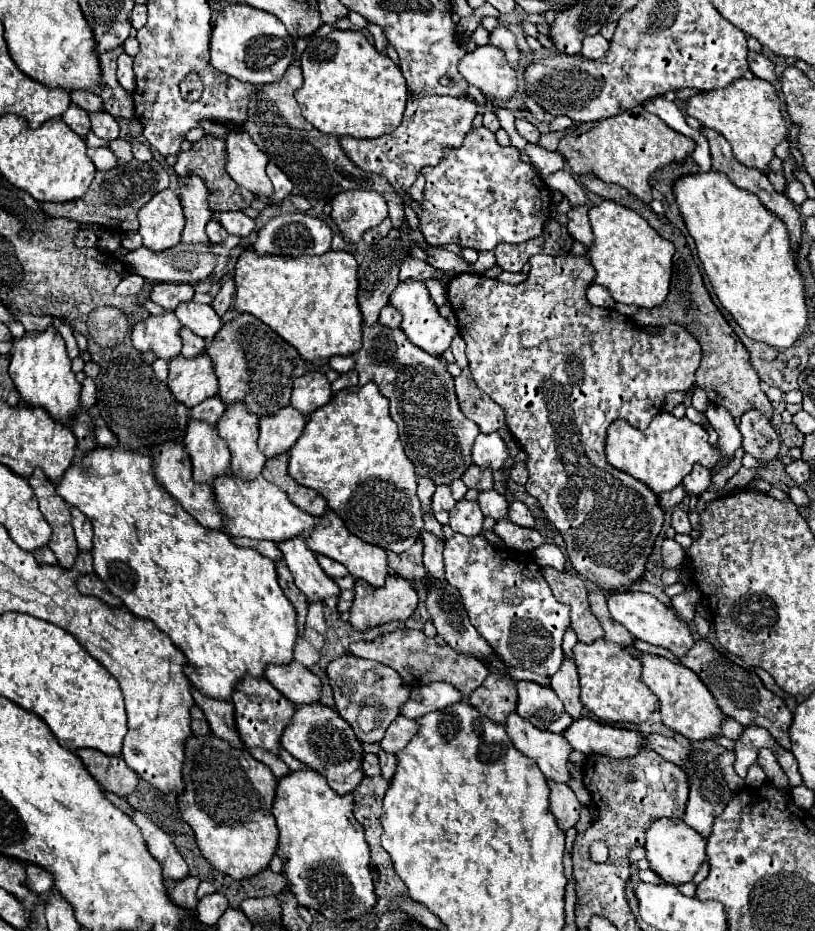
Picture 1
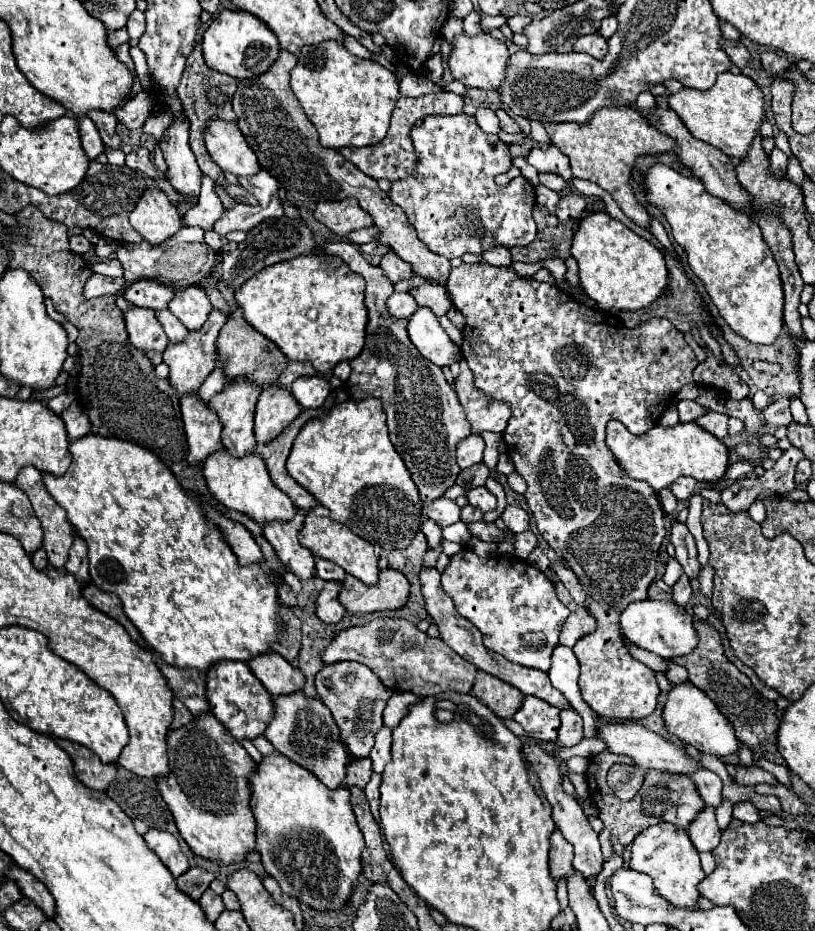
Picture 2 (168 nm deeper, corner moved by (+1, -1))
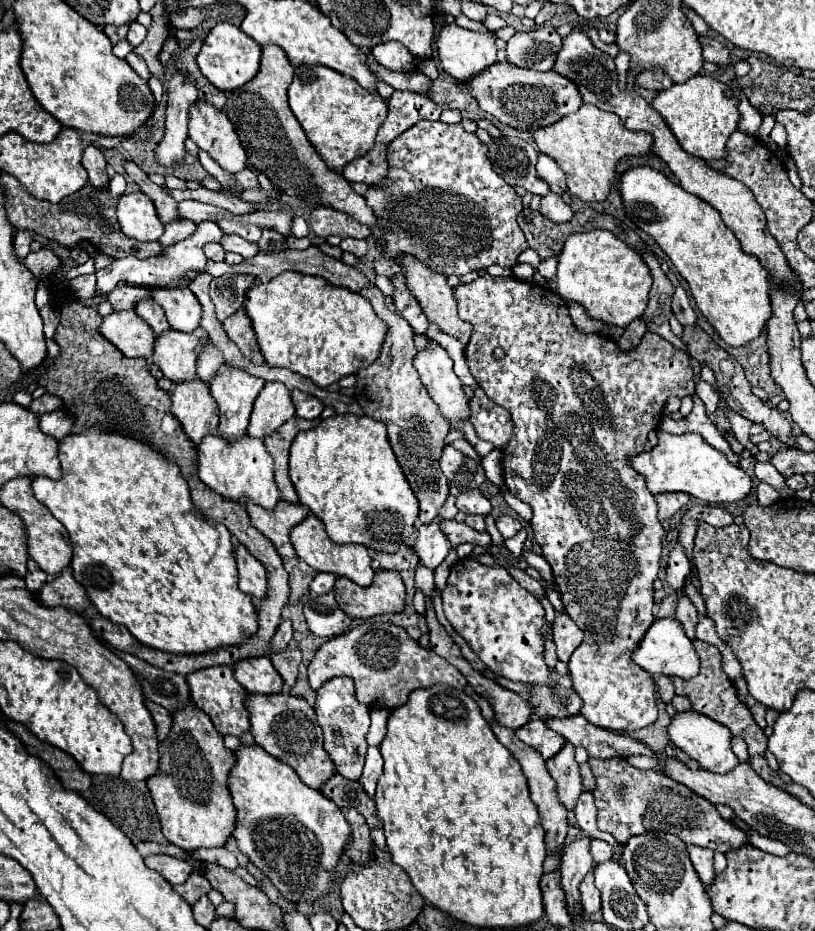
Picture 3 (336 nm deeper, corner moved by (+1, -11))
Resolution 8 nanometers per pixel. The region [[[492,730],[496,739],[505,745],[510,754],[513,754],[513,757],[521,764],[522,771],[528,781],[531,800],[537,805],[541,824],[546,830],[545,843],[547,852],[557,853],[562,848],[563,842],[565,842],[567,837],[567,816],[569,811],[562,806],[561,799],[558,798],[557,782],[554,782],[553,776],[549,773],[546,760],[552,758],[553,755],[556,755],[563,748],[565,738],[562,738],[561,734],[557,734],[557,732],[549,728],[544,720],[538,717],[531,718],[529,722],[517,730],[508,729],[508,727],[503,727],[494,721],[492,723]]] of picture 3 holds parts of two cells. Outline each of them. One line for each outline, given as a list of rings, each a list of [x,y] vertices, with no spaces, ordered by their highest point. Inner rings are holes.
[[[533,717],[520,729],[514,730],[521,742],[538,751],[542,759],[549,760],[563,748],[565,738],[553,731],[541,718]]]
[[[495,721],[492,723],[492,730],[496,739],[505,745],[510,751],[510,754],[513,754],[513,757],[521,764],[522,771],[528,781],[531,800],[537,805],[538,814],[541,817],[541,824],[546,830],[545,843],[547,852],[557,853],[562,848],[563,842],[565,842],[565,838],[567,837],[567,816],[569,815],[569,811],[562,806],[561,799],[558,798],[557,782],[554,782],[553,776],[551,776],[549,769],[547,769],[546,759],[542,759],[541,754],[538,754],[538,751],[533,749],[533,747],[529,747],[529,745],[521,742],[516,737],[514,730],[503,727]]]

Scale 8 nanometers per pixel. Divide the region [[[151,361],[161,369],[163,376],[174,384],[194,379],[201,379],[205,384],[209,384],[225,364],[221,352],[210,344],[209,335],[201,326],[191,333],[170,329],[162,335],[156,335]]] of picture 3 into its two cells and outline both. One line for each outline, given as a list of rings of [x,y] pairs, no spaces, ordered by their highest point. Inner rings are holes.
[[[201,326],[191,333],[170,329],[156,335],[151,361],[174,384],[194,381],[198,379],[197,362],[206,344],[210,344],[210,338]]]
[[[206,344],[197,362],[198,379],[201,379],[205,384],[211,383],[224,364],[225,360],[219,349],[212,344]]]

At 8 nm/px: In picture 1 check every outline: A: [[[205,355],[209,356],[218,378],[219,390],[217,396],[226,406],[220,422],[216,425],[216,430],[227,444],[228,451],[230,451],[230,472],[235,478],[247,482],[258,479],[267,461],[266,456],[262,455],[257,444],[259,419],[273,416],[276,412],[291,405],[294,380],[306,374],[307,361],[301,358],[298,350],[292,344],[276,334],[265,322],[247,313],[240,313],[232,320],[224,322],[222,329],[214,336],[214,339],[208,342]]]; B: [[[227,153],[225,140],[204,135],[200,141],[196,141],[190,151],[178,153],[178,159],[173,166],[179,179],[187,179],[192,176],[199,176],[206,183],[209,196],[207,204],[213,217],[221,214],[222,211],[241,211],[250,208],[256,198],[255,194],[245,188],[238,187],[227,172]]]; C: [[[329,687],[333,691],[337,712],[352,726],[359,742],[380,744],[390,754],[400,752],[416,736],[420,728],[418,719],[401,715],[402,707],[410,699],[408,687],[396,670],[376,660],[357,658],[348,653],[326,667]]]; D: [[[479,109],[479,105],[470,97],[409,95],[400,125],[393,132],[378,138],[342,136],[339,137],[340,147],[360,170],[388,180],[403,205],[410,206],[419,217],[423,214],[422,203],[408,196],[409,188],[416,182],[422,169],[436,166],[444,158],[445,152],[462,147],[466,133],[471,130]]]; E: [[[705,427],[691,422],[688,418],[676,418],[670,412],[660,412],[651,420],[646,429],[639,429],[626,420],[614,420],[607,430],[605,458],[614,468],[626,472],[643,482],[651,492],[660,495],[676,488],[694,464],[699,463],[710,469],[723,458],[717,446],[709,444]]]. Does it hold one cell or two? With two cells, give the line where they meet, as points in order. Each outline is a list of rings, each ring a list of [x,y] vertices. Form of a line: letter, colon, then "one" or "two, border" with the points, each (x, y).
A: two, border (226, 407), (240, 402), (258, 419)
B: one
C: two, border (401, 715), (387, 726), (379, 743)
D: one
E: one

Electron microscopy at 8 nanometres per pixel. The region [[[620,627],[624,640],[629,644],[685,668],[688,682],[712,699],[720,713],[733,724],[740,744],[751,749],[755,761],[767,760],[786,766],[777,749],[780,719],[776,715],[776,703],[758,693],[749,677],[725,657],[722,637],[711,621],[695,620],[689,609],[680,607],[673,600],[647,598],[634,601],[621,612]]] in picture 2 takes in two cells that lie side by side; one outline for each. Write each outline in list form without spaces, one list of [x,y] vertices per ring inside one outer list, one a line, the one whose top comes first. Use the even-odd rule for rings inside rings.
[[[673,600],[634,601],[621,612],[620,627],[624,640],[644,651],[672,660],[685,656],[696,649],[699,637],[694,629],[694,616],[687,608],[680,607]]]
[[[694,620],[694,629],[699,637],[696,649],[688,655],[674,657],[672,662],[686,669],[688,682],[711,698],[720,713],[733,724],[737,739],[740,744],[751,749],[755,761],[767,760],[786,766],[785,759],[777,749],[780,719],[776,715],[778,711],[776,703],[758,693],[749,677],[725,657],[721,644],[722,637],[711,621]]]

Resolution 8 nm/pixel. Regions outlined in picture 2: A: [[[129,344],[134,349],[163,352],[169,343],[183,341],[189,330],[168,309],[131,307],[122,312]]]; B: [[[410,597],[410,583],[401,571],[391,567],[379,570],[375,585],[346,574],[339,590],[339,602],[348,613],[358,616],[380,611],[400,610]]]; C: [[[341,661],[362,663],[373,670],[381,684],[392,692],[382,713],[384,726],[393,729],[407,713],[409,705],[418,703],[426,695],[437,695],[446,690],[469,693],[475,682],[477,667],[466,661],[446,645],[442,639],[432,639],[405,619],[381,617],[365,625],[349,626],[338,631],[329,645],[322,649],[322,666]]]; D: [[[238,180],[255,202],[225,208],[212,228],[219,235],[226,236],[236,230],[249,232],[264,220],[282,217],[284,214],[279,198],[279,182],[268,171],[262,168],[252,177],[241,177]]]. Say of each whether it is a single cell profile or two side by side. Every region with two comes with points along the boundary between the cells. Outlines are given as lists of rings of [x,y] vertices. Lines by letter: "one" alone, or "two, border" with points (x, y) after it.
A: two, border (154, 310), (154, 316), (161, 325), (169, 342)
B: one
C: two, border (392, 692), (407, 691), (421, 697)
D: one

